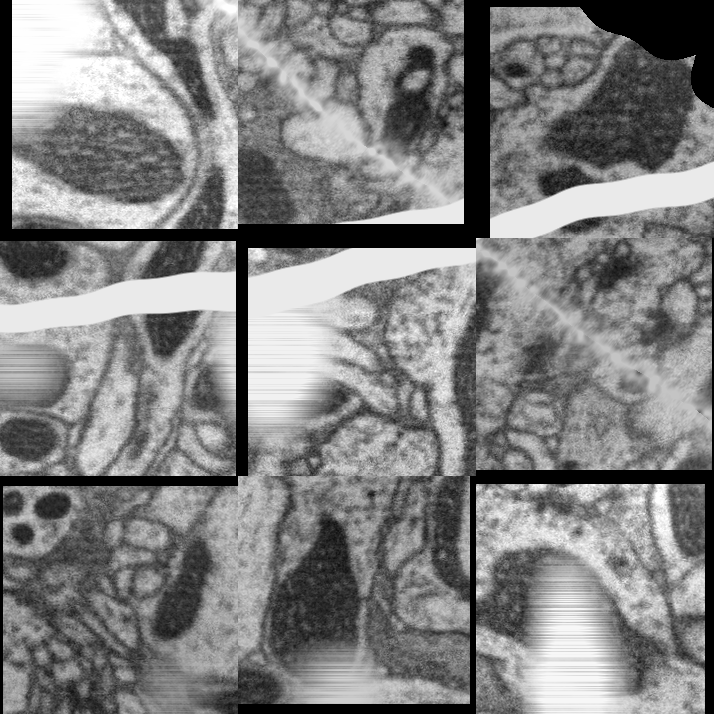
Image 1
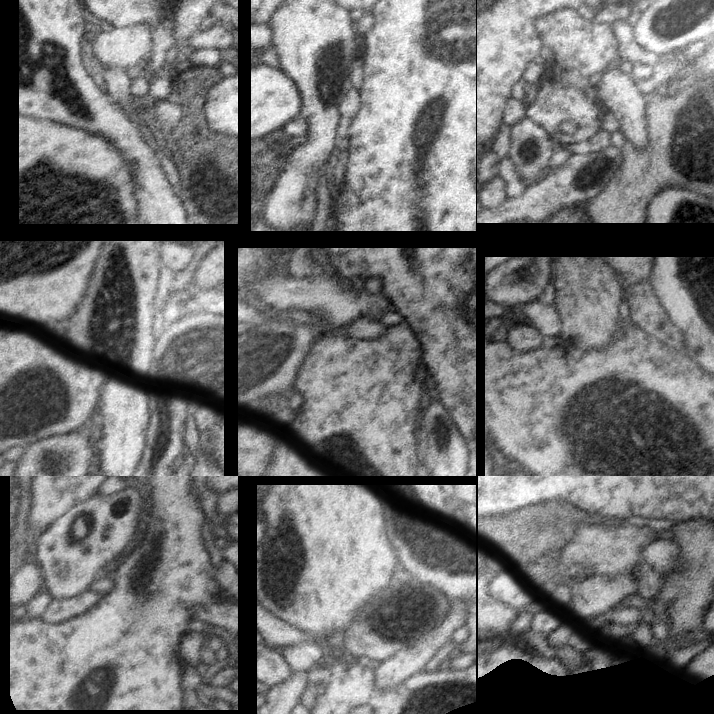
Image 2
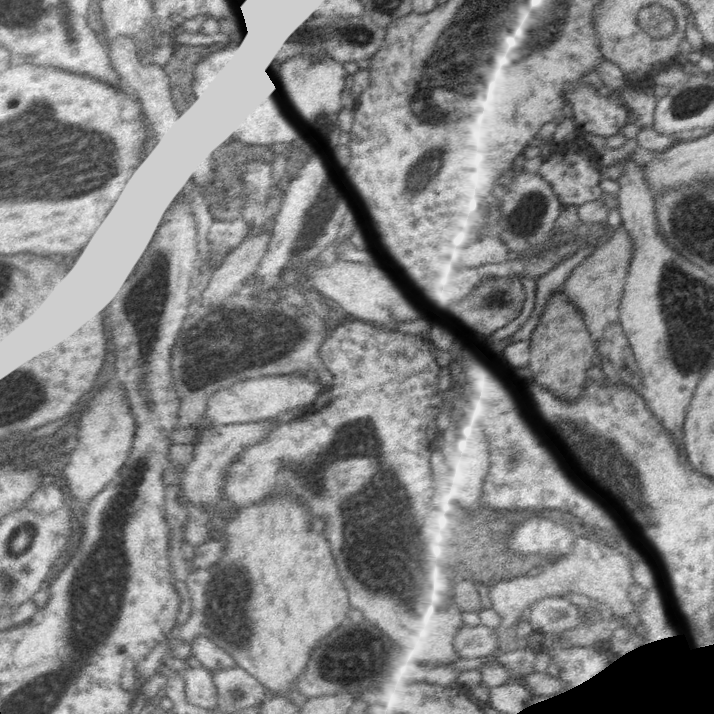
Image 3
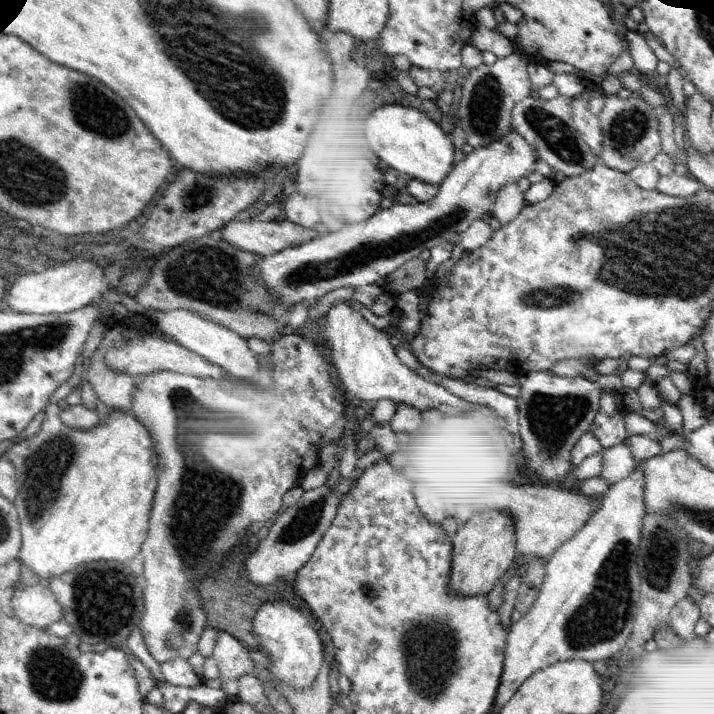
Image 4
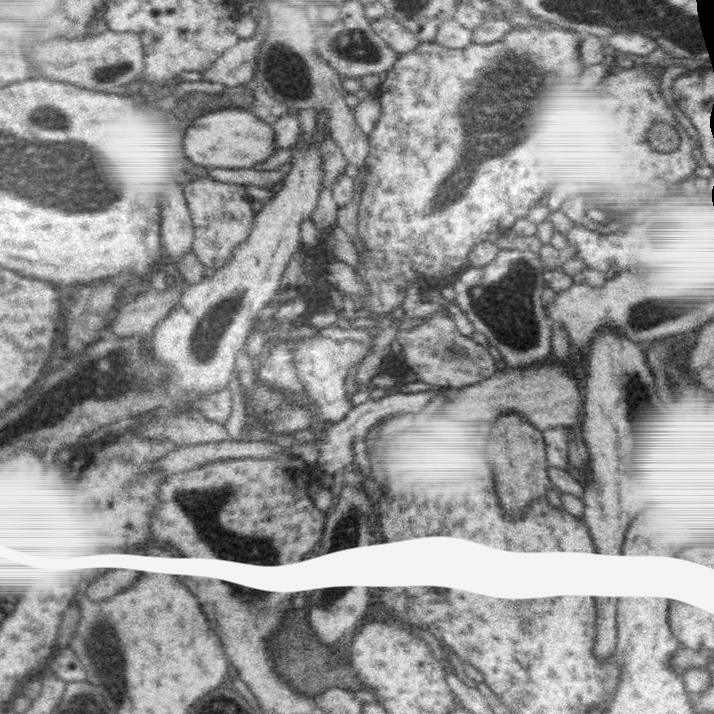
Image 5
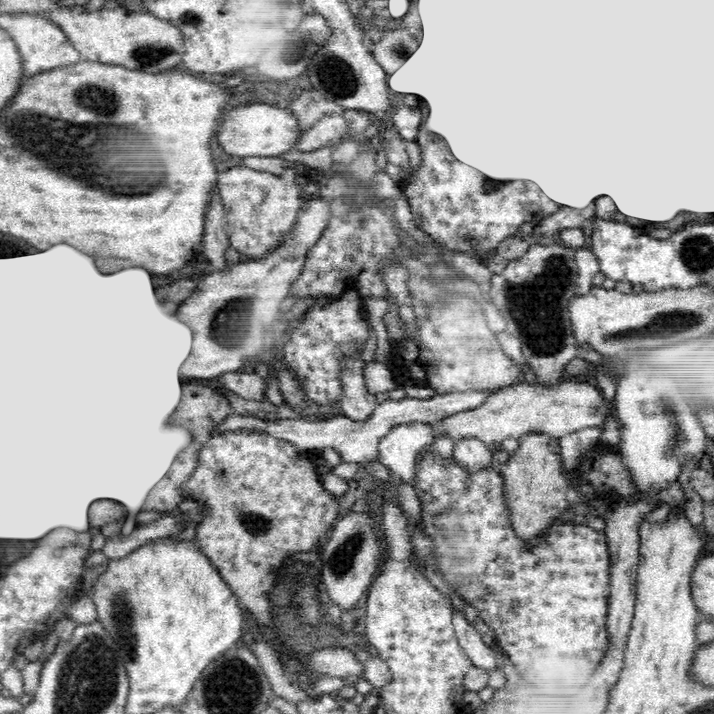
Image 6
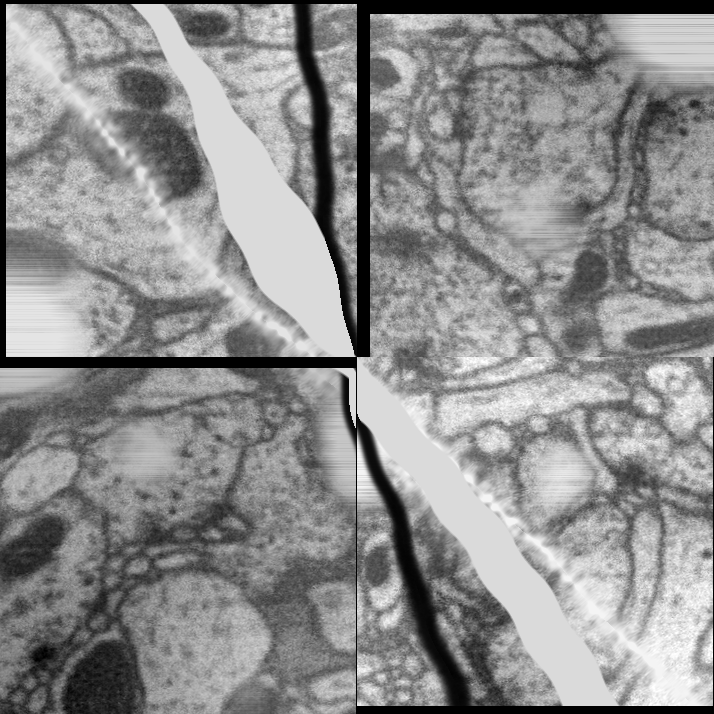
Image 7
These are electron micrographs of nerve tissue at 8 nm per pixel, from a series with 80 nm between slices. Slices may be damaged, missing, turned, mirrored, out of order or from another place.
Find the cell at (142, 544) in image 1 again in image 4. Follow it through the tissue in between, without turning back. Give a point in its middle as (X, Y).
(146, 356)

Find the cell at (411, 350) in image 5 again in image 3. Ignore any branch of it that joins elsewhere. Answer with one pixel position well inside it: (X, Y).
(492, 304)

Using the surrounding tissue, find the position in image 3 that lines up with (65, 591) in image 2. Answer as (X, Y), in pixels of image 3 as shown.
(13, 596)

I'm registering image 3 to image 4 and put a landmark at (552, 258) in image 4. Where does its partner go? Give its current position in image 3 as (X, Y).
(411, 125)

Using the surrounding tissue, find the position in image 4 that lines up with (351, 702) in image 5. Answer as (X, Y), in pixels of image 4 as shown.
(230, 647)

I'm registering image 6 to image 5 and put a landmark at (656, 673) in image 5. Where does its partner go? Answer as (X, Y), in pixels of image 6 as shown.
(670, 638)

